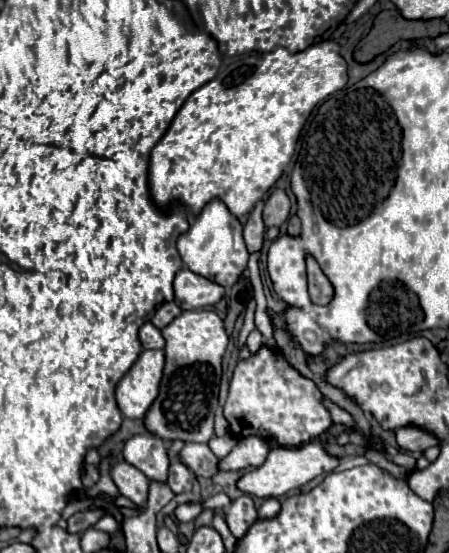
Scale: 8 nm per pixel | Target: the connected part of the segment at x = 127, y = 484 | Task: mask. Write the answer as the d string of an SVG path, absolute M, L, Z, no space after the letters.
M120 460L112 470L112 478L114 478L114 484L118 486L122 496L126 496L128 500L132 500L138 506L146 504L150 480L138 468Z

